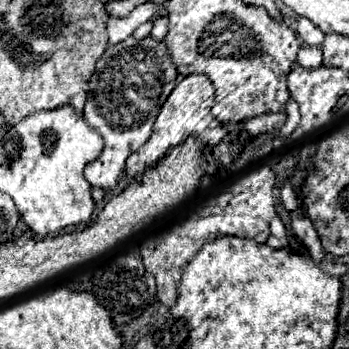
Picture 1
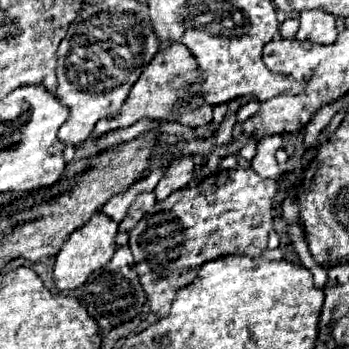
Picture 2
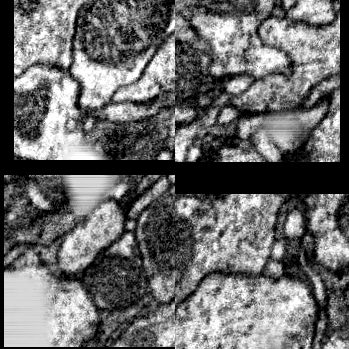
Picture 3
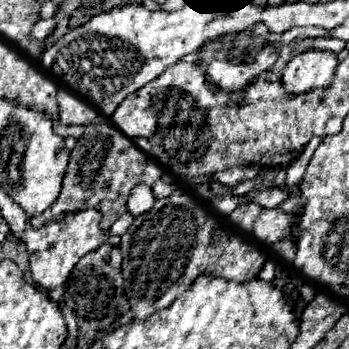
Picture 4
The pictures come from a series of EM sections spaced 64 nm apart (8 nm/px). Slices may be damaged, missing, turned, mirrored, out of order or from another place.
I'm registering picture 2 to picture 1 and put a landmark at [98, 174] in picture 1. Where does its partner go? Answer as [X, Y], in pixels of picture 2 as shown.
[70, 140]

